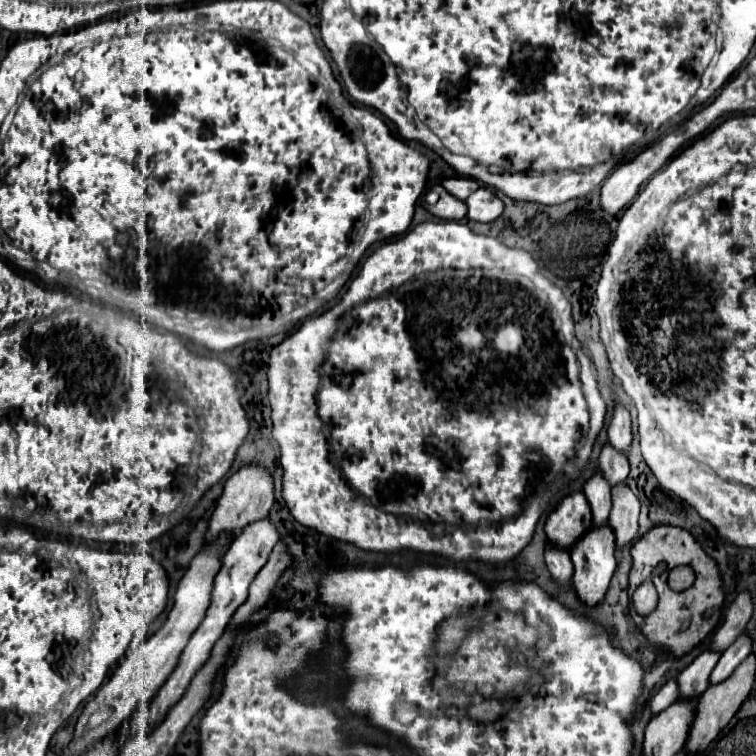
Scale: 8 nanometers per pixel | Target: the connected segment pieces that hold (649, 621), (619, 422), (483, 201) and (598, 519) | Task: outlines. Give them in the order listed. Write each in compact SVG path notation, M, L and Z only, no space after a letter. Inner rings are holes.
M654 526L648 530L634 546L632 546L632 570L630 570L630 588L632 594L640 584L642 578L648 578L654 582L660 602L658 608L644 618L642 634L660 650L666 650L674 658L682 658L692 648L696 648L720 622L722 606L724 606L724 592L722 592L722 578L716 568L716 562L702 550L702 546L694 540L694 536L688 530L676 528L676 526ZM658 564L666 564L666 570L660 576L654 576L654 568ZM674 566L690 566L696 570L696 582L692 588L684 592L672 592L666 584L668 568Z
M616 406L612 422L608 426L608 440L614 450L622 452L628 456L630 446L632 446L632 424L630 424L630 414L622 406Z
M478 188L476 192L472 192L466 200L466 206L468 206L468 218L478 222L492 222L504 210L500 198L496 198L494 192L490 192L488 188Z
M600 472L586 482L584 496L586 496L586 500L588 500L590 508L592 508L592 522L594 522L594 526L606 524L610 508L612 508L612 500L610 500L610 486L602 478Z

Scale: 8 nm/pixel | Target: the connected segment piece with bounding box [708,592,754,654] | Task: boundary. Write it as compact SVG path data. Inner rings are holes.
M740 592L736 596L736 600L728 606L724 622L716 630L716 634L714 634L714 638L712 638L712 642L710 642L708 648L712 652L720 652L722 654L746 630L746 624L750 622L752 612L754 612L752 596L748 592Z

